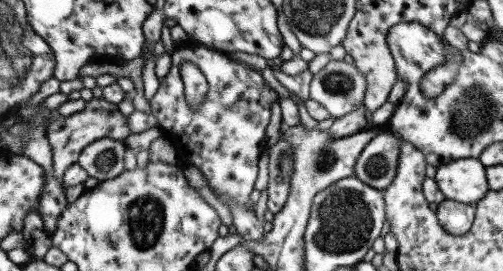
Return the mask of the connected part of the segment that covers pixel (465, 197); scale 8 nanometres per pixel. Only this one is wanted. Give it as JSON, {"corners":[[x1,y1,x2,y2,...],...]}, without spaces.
{"corners":[[457,159,435,169,432,178,446,200,474,205,487,192,485,167,477,159]]}

